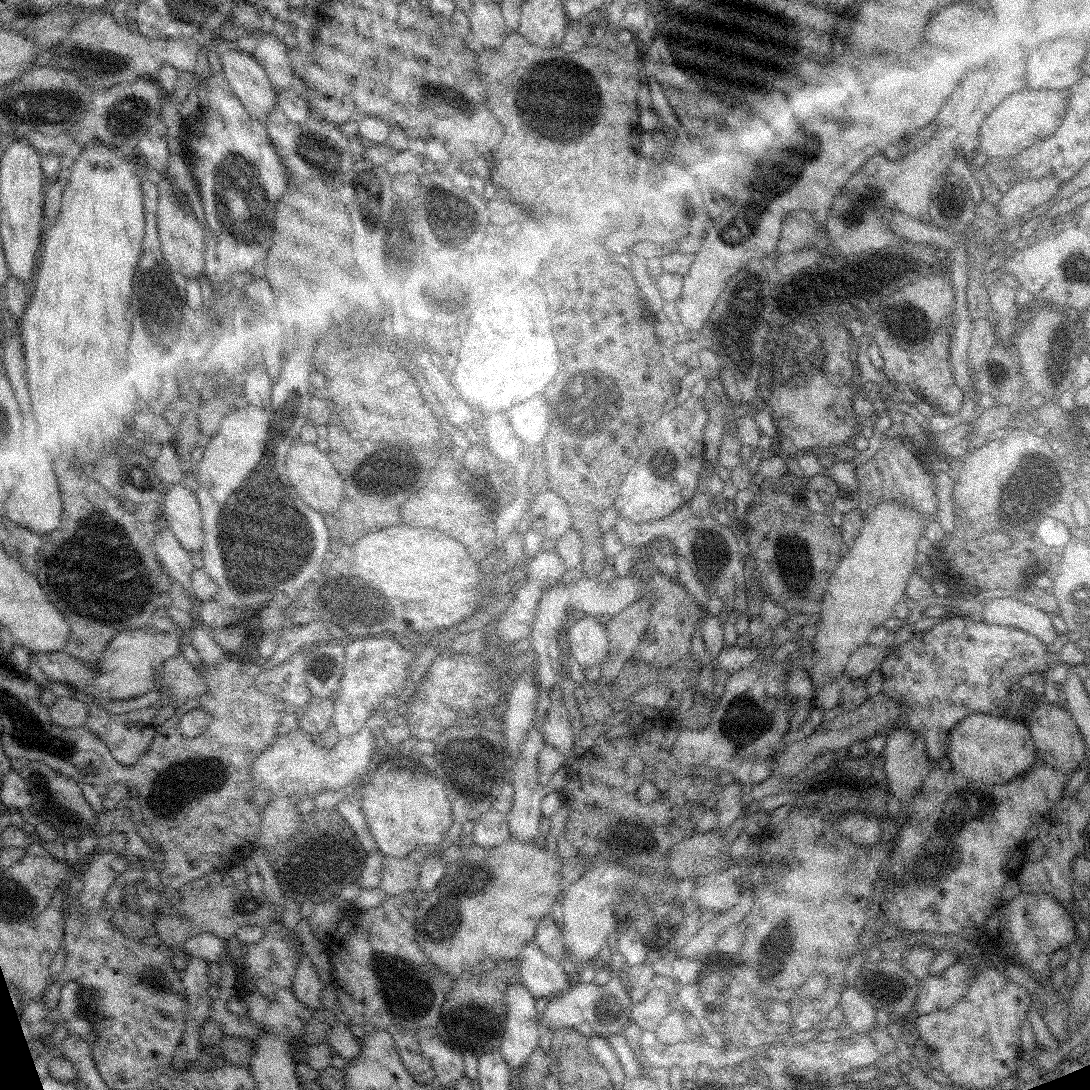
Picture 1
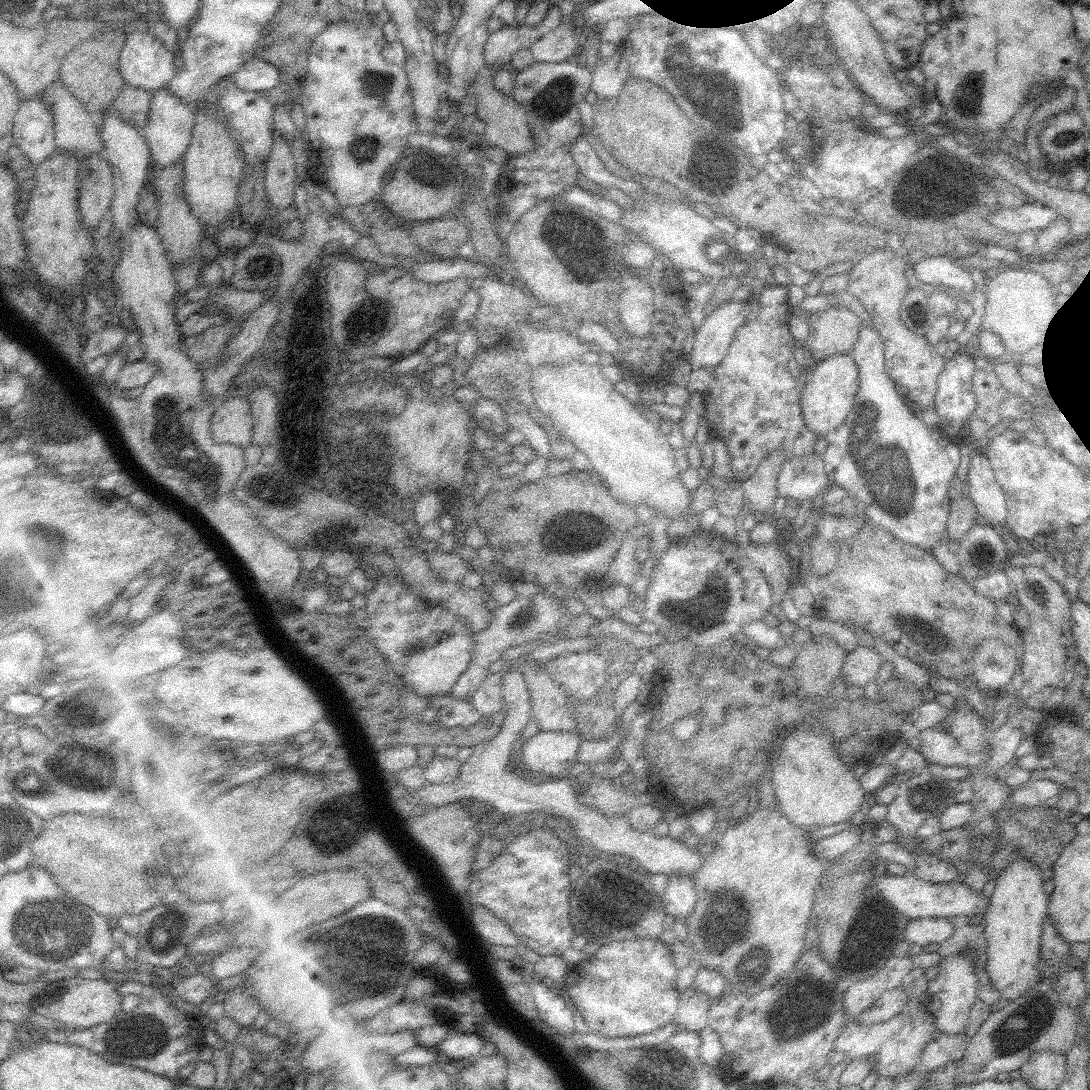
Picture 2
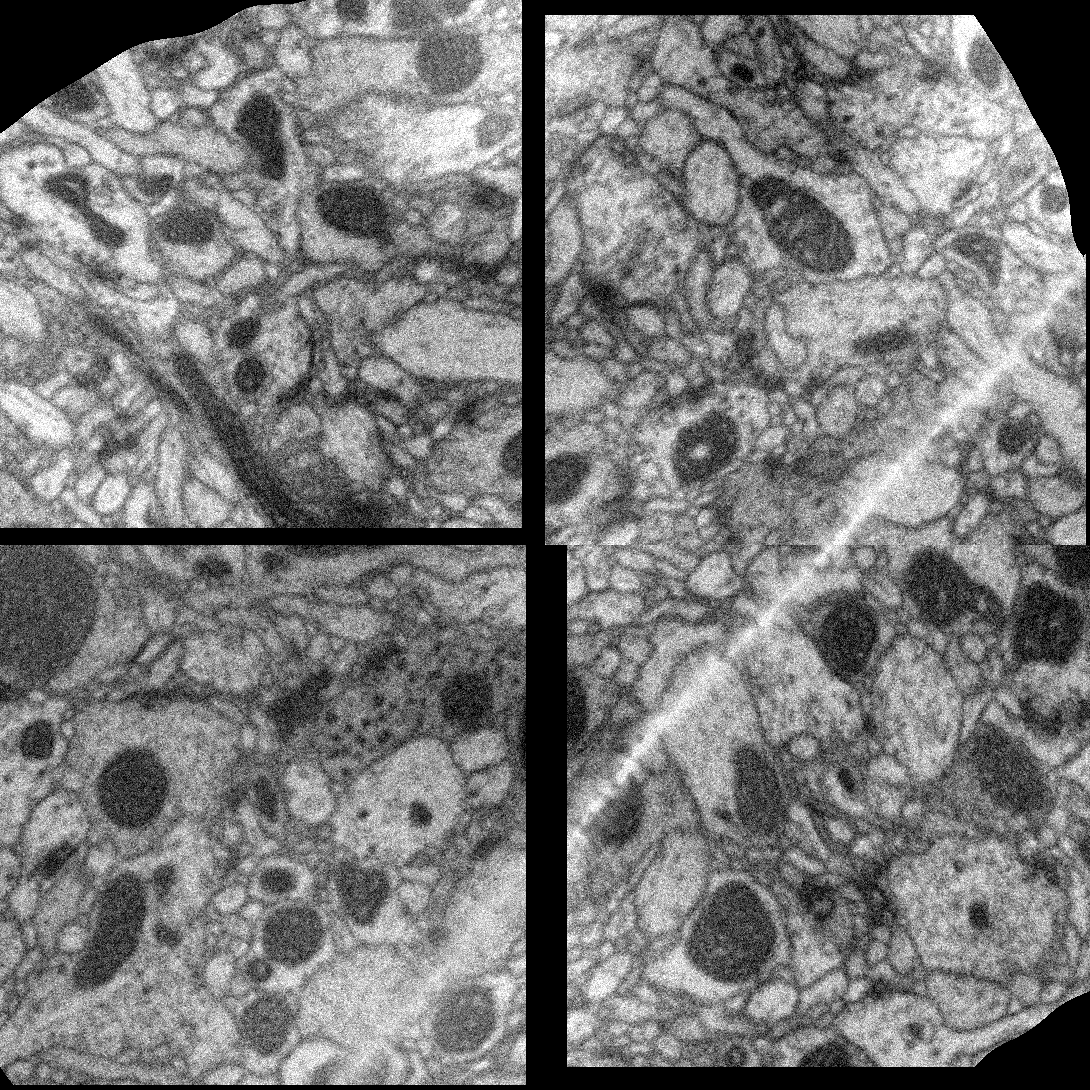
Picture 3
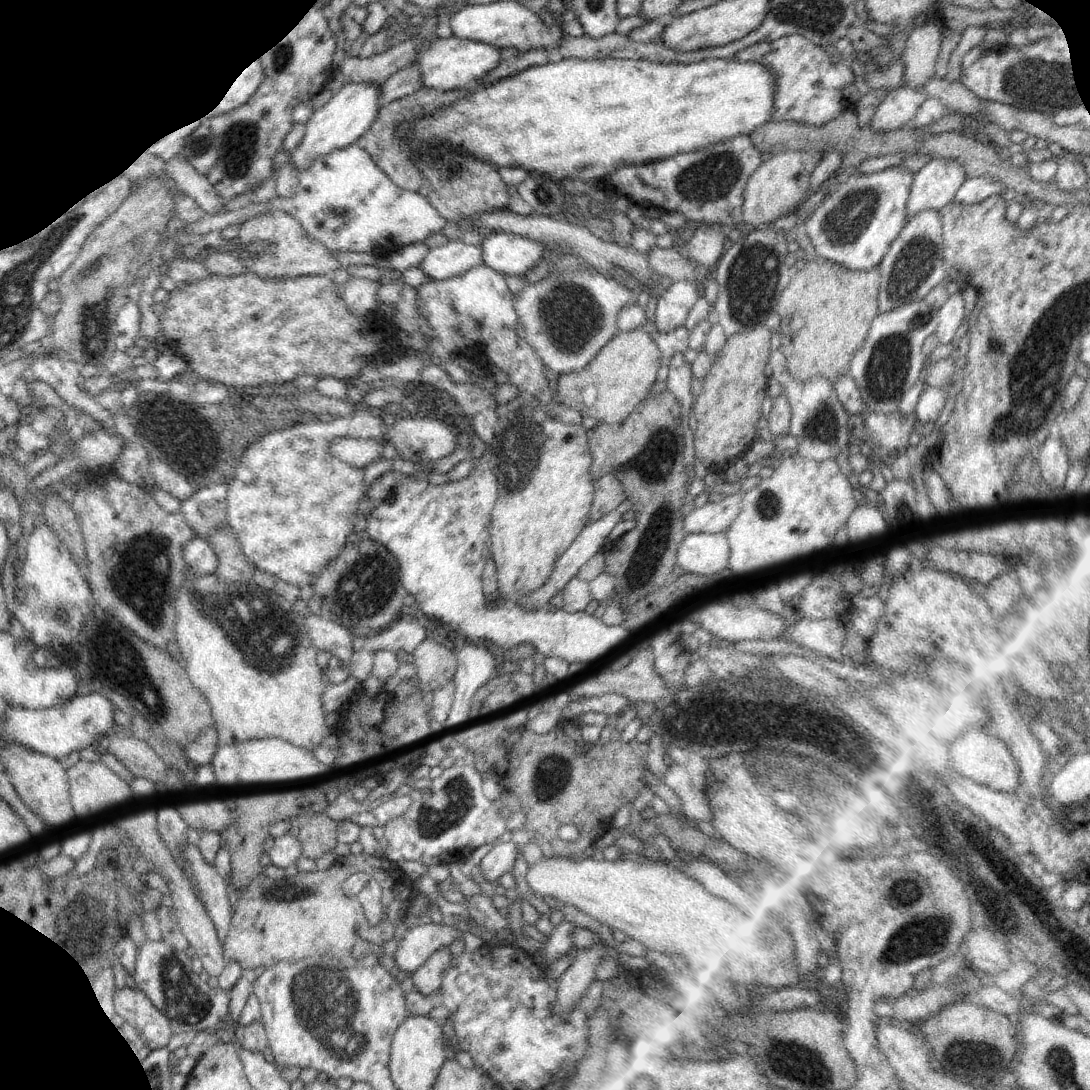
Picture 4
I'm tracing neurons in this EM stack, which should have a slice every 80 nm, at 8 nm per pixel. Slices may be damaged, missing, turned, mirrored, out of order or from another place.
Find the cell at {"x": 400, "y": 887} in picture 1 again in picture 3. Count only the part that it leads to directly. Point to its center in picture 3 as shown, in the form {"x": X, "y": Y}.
{"x": 968, "y": 677}

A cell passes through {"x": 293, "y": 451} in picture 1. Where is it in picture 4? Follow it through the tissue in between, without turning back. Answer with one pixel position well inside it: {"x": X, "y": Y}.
{"x": 621, "y": 376}

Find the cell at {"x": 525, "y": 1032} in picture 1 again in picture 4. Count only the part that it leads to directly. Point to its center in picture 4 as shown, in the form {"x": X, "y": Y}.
{"x": 52, "y": 733}

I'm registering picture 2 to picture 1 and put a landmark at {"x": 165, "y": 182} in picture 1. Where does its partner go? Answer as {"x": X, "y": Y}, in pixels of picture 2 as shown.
{"x": 30, "y": 1011}

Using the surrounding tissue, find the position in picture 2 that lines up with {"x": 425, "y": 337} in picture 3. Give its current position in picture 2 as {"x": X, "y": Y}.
{"x": 565, "y": 383}

